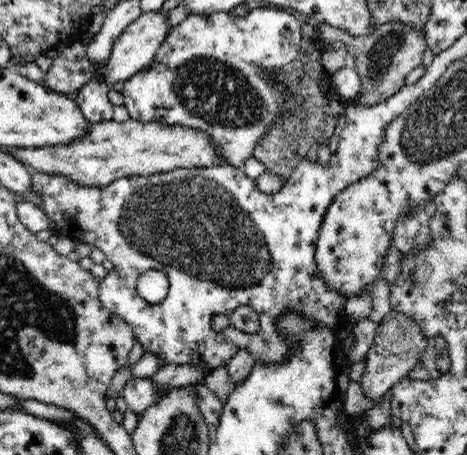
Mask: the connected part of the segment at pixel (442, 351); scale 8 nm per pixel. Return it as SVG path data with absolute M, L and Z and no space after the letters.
M434 336L427 344L423 358L407 375L412 381L439 381L450 369L451 360L446 340L442 336Z

